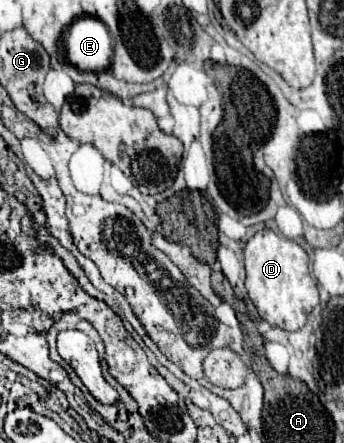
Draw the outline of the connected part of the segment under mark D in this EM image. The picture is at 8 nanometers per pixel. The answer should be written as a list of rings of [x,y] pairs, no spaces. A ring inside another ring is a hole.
[[[270,228],[256,232],[244,246],[246,258],[246,290],[258,314],[282,330],[298,330],[306,324],[308,314],[318,306],[318,288],[308,270],[306,250],[290,238]]]

